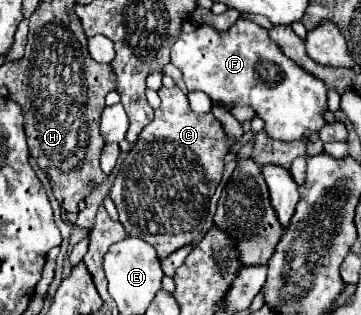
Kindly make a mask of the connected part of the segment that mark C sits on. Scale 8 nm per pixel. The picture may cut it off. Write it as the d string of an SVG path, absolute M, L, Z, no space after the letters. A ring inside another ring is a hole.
M177 85L171 89L161 87L157 93L161 105L119 165L111 199L127 235L147 241L155 247L157 257L165 259L179 247L193 245L209 231L209 201L223 177L223 159L235 139L225 135L213 113L195 115L189 109L187 95Z

